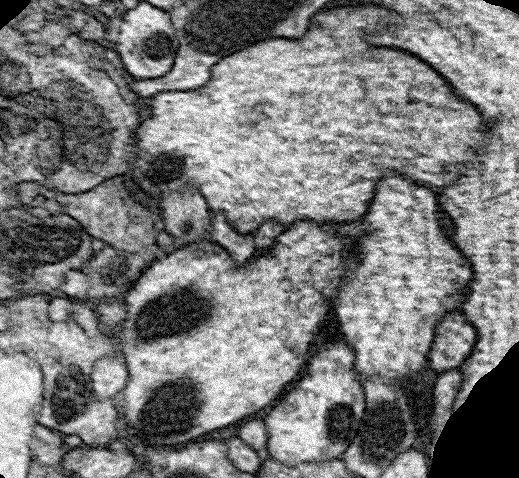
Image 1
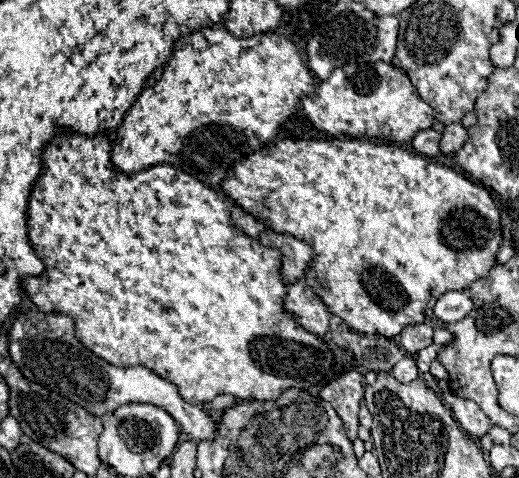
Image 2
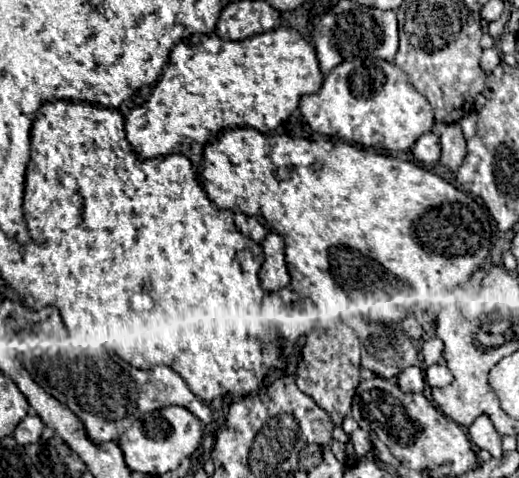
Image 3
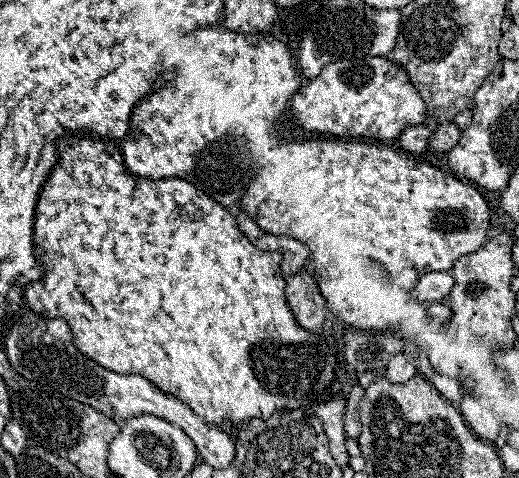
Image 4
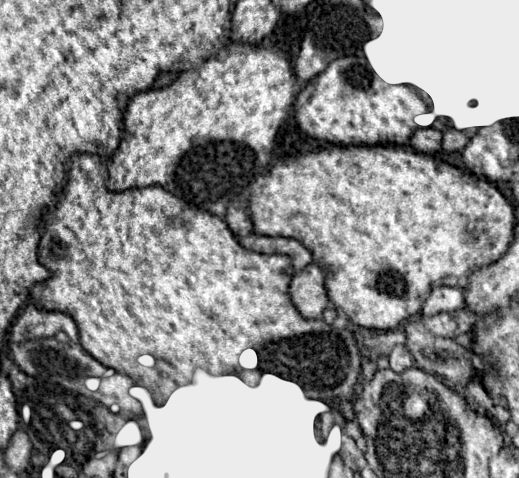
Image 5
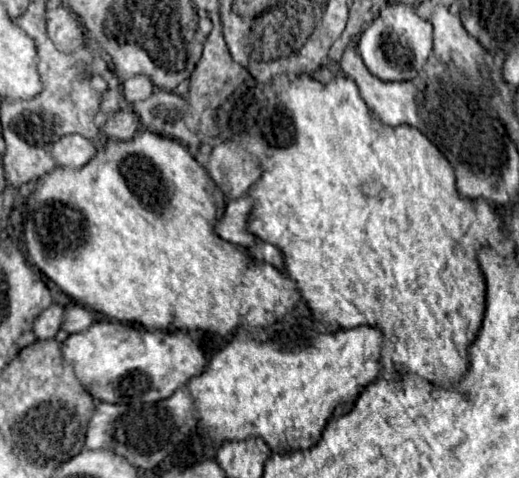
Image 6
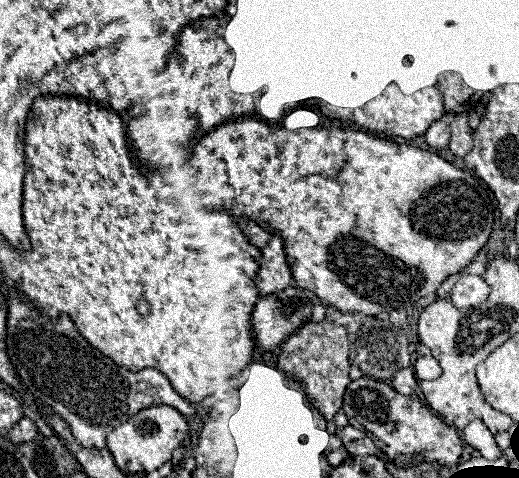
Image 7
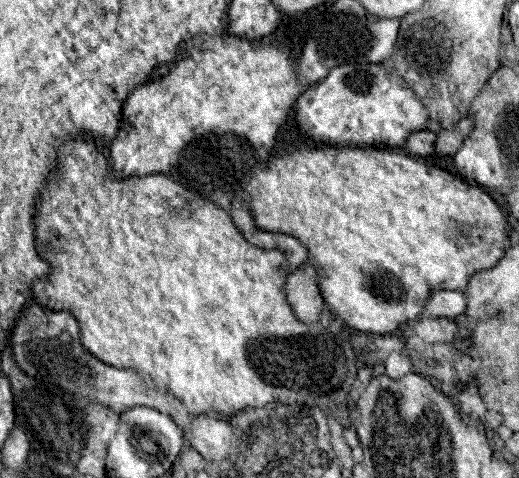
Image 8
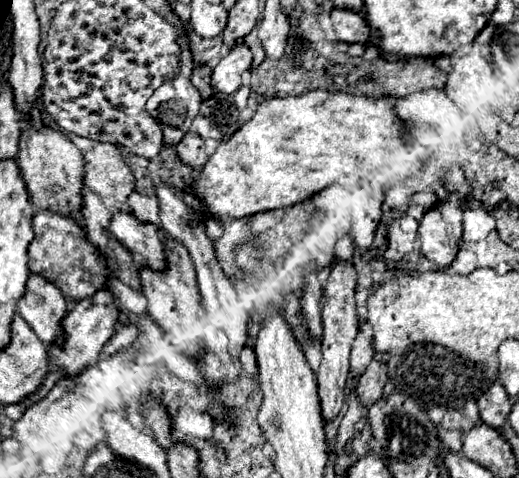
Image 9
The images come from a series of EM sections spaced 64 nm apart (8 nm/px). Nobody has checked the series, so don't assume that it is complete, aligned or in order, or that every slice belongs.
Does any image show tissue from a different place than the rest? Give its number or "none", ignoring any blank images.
9

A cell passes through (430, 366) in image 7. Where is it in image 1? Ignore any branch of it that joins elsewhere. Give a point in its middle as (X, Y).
(57, 309)

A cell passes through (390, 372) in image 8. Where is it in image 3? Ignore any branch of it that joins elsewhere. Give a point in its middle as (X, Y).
(412, 380)

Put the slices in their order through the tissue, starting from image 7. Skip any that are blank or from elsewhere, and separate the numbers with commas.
7, 3, 1, 6, 2, 4, 8, 5

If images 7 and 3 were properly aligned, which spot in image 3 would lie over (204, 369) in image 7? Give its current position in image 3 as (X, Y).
(215, 366)

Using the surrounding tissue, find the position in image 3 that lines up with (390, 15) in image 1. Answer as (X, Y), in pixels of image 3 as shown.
(0, 248)

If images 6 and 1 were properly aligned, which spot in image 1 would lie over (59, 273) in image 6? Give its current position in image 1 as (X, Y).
(204, 425)

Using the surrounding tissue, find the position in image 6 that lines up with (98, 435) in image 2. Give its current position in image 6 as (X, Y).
(432, 50)

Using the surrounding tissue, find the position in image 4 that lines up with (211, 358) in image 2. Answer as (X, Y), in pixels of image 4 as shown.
(215, 370)

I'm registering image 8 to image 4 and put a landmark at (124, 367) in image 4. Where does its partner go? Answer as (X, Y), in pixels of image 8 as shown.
(123, 362)

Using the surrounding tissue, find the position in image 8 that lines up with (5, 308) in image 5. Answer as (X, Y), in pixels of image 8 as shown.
(9, 308)

